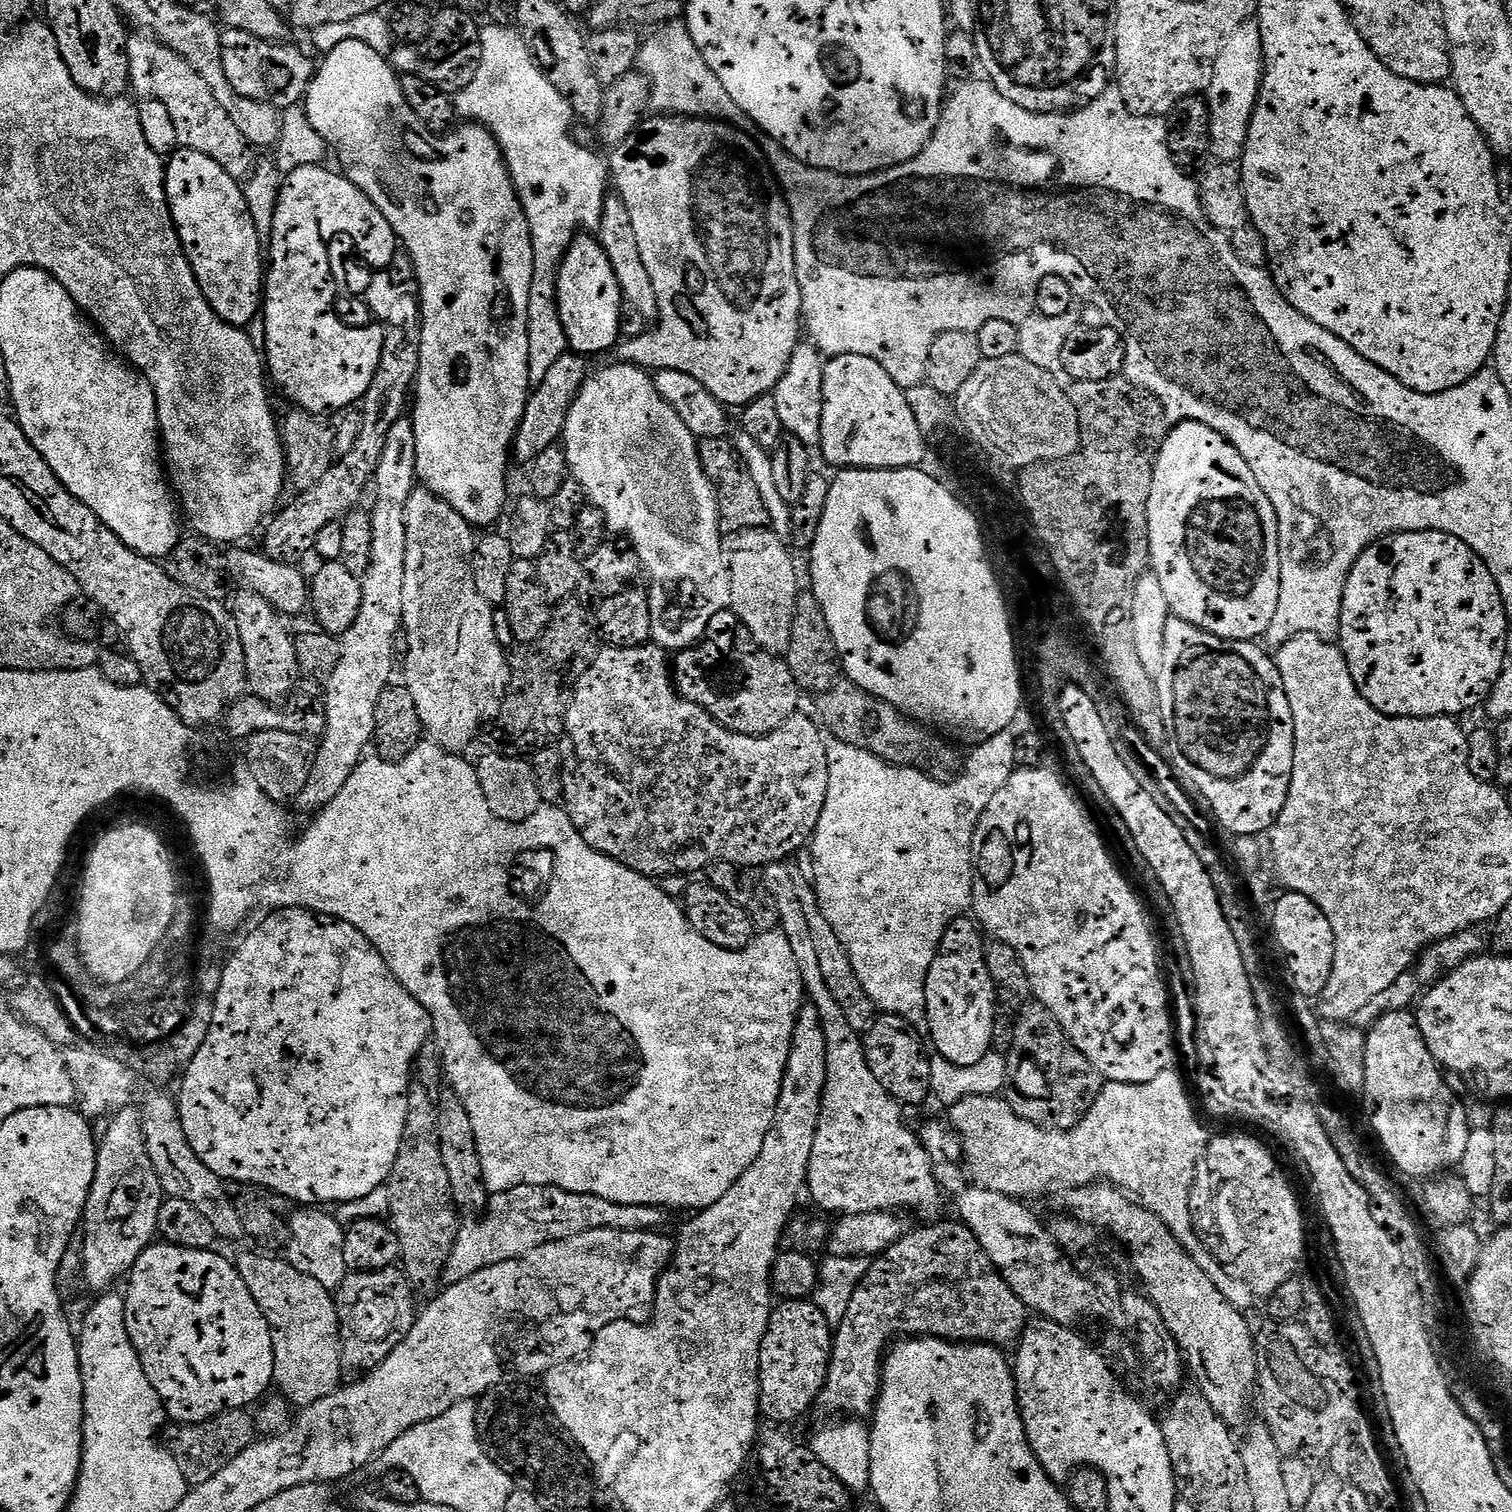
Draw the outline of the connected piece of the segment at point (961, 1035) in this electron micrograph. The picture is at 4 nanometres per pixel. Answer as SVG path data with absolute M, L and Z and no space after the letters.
M975 919L955 920L942 934L942 942L936 949L936 957L926 974L926 1014L928 1015L928 1036L930 1041L932 1040L931 1047L947 1064L953 1064L954 1067L965 1070L970 1070L976 1064L985 1063L984 1055L992 1044L992 1031L996 1028L998 989L996 983L990 978L990 970L986 970L985 943L985 937Z

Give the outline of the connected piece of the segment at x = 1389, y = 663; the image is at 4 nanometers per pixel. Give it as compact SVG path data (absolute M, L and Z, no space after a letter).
M1395 532L1392 536L1383 536L1374 544L1369 544L1367 550L1358 558L1358 562L1350 570L1348 581L1344 587L1344 597L1340 603L1340 640L1338 647L1348 670L1352 675L1354 686L1360 692L1360 697L1378 710L1384 716L1401 716L1402 718L1430 718L1431 716L1451 716L1460 718L1463 712L1476 708L1487 701L1500 677L1504 660L1504 639L1508 636L1510 618L1504 613L1504 604L1484 565L1474 553L1458 538L1441 532Z

